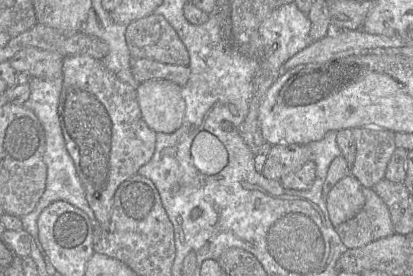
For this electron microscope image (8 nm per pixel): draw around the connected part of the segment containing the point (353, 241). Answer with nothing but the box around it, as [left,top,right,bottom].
[336,187,395,249]

